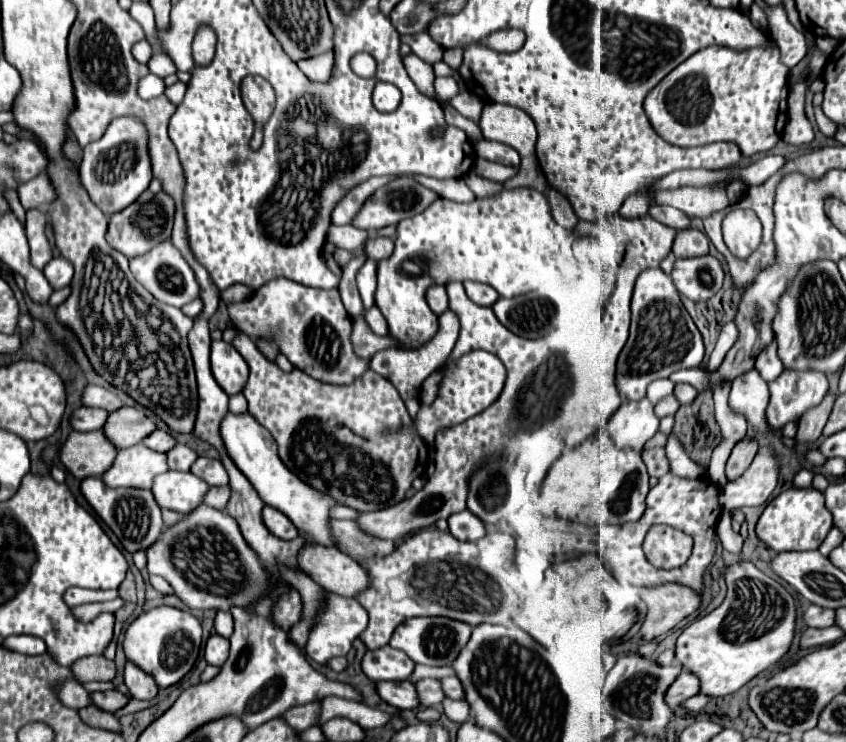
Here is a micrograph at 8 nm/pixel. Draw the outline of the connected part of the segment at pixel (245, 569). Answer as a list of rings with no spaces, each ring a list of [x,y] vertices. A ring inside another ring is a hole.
[[[208,505],[192,511],[174,531],[164,531],[146,555],[148,573],[164,577],[190,609],[228,611],[234,603],[250,603],[250,599],[262,595],[262,567],[254,559],[254,551],[242,543],[242,533],[234,519]]]

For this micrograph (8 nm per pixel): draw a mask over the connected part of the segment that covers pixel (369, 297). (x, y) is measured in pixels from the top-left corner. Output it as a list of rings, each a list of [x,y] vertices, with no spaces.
[[[368,259],[364,263],[364,267],[358,271],[356,281],[358,281],[358,289],[362,295],[362,301],[366,307],[374,305],[374,291],[376,291],[376,263],[374,259]]]

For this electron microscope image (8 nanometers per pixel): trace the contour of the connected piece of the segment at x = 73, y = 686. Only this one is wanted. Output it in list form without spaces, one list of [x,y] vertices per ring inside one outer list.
[[[70,679],[70,683],[64,683],[60,695],[62,695],[62,703],[74,709],[82,709],[91,705],[90,693],[84,691],[84,687],[76,679]]]

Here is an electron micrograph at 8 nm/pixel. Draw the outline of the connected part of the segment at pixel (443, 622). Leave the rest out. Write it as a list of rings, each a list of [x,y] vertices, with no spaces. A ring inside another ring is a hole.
[[[414,617],[414,619],[406,619],[394,631],[390,639],[390,647],[404,651],[414,663],[442,667],[442,665],[450,665],[458,657],[458,653],[468,643],[470,635],[472,635],[472,627],[464,621],[456,621],[448,617]]]

